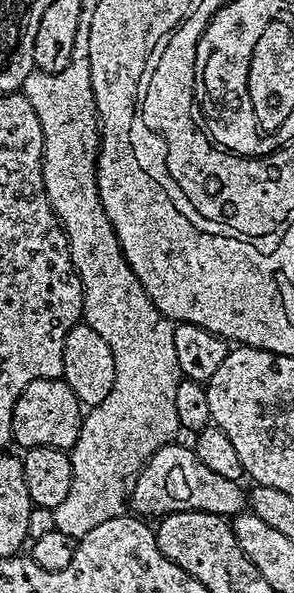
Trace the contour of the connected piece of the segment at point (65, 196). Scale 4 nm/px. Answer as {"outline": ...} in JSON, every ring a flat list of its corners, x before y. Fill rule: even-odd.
{"outline":[[81,26,75,34,74,49,71,50,70,61,63,70,58,73,45,73,38,70,30,72,25,80,23,94,31,102,31,106,35,110,35,114,39,118,39,126,43,130,43,146,39,150,39,170,43,174,43,186,45,193,49,199,51,210,61,222,62,228,65,229,65,237,69,243,69,257,73,263,73,269,77,272,77,277,81,279,83,286,83,320,91,326,91,330,95,330,95,334,99,334,99,338,103,338,107,342,107,346,111,346,111,354,115,358,115,386,111,386,111,394,107,394,107,398,103,398,103,402,92,405,84,413,81,429,79,430,79,438,73,444,71,455,73,457,73,477,71,478,71,490,67,490,67,498,63,498,63,502,59,502,59,506,53,509,53,526,56,531,67,534,74,538,80,538,87,535,91,530,95,530,95,526,99,526,103,522,107,522,111,518,122,515,127,508,127,485,132,481,133,477,141,471,141,467,151,458,151,454,155,454,155,450,159,450,165,444,172,444,178,439,177,432,181,428,179,422,179,414,175,414,175,390,177,389,178,380,182,379,179,370,179,361,175,358,175,338,173,337,174,321,169,320,158,310,151,302,151,298,147,298,147,294,143,290,143,286,139,282,139,278,131,270,131,266,127,262,127,258,123,254,123,250,119,246,119,238,115,234,115,230,111,226,111,222,107,218,107,214,103,210,103,202,99,198,99,190,97,189,97,149,99,147,99,121,97,119,97,107,95,106,95,98,91,90,91,62,89,61,89,29]]}

